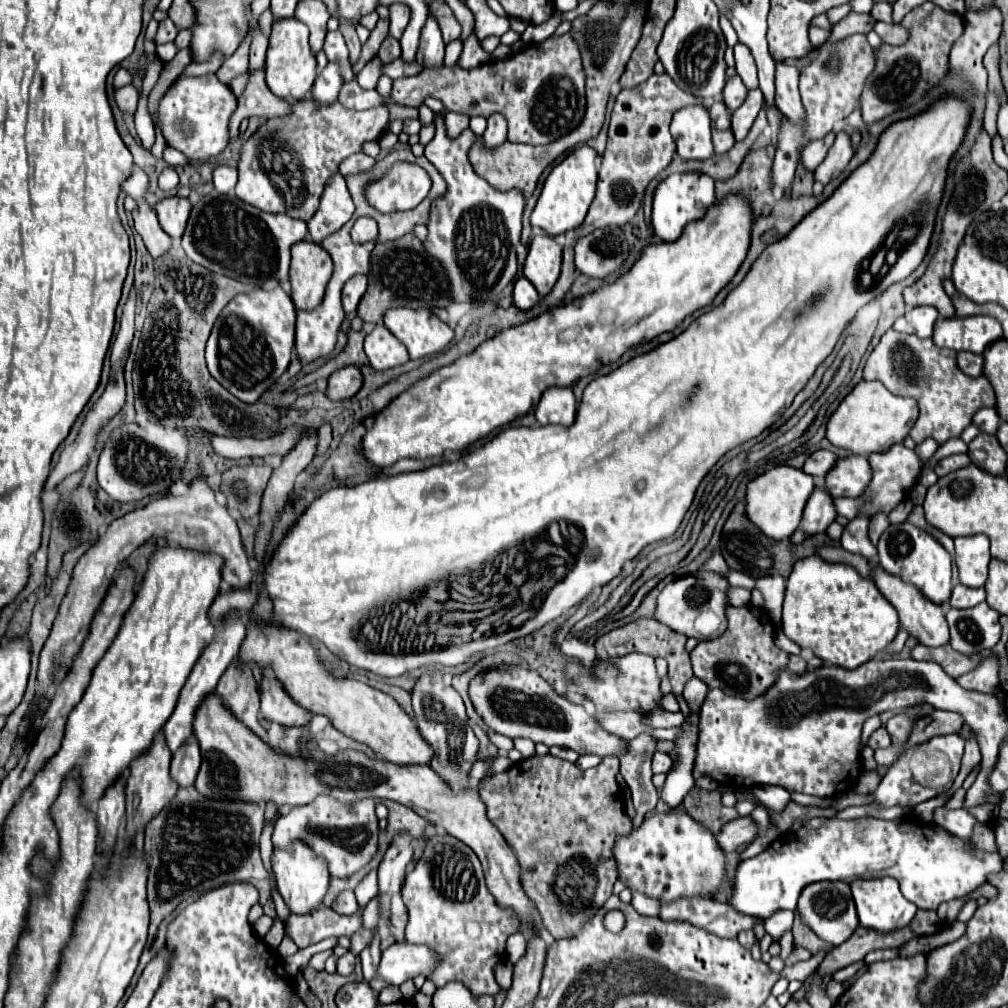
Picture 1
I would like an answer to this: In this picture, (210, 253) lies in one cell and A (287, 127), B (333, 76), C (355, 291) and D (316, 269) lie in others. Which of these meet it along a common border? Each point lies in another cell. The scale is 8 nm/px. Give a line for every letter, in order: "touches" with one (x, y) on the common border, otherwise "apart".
A: touches (265, 210)
B: apart
C: apart
D: touches (293, 245)

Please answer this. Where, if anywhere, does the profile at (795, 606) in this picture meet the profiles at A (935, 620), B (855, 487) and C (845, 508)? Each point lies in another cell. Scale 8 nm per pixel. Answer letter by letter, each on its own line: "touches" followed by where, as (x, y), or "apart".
A: touches (888, 602)
B: apart
C: apart

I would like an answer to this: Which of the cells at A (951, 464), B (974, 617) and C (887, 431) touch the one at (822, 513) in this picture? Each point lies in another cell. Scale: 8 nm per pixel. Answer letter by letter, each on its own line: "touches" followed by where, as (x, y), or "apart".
A: apart
B: apart
C: apart

